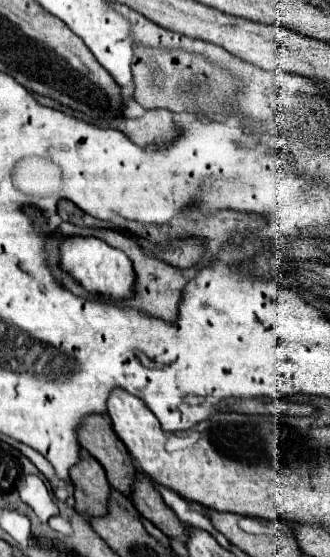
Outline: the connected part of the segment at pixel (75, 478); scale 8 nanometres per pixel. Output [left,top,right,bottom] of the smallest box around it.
[70,460,110,518]

